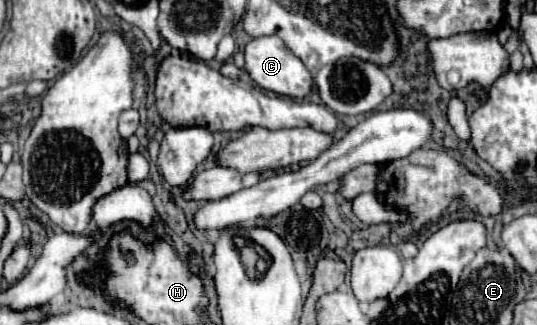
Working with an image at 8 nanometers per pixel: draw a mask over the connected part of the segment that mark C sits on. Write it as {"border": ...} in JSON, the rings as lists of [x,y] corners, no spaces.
{"border":[[[268,35],[268,37],[258,37],[252,39],[246,45],[246,65],[244,69],[250,73],[250,77],[268,91],[274,91],[278,95],[286,95],[292,99],[304,99],[306,95],[310,95],[310,85],[312,85],[312,77],[310,71],[304,67],[304,63],[284,45],[284,41],[276,35]]]}

